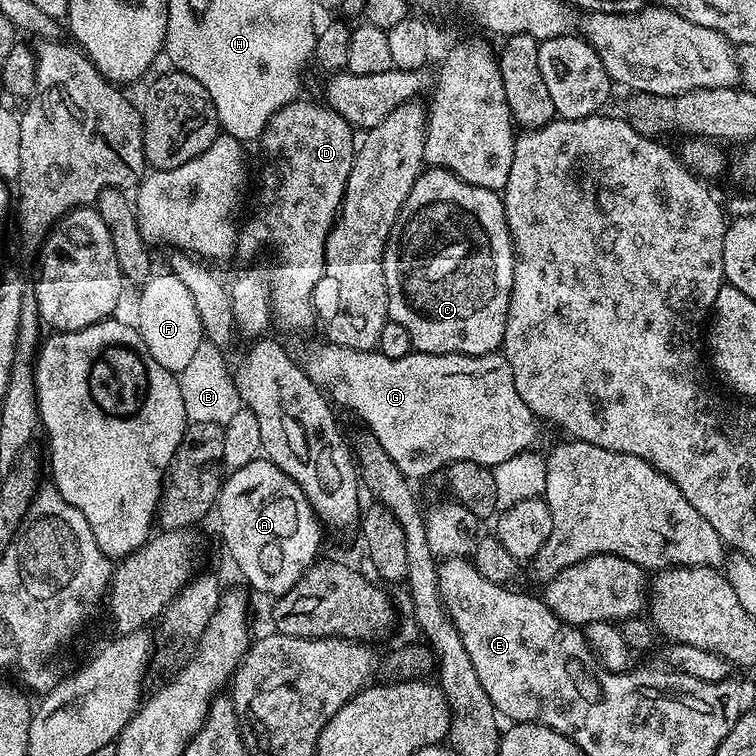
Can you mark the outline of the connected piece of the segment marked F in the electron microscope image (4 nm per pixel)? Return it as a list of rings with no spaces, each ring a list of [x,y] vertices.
[[[171,272],[155,273],[141,285],[134,322],[143,339],[149,359],[166,370],[179,373],[191,361],[204,338],[201,319],[195,309],[194,298],[178,277]]]

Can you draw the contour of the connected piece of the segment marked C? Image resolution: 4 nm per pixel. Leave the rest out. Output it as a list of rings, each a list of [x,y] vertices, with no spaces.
[[[429,167],[421,172],[394,222],[394,230],[390,230],[390,238],[384,251],[384,273],[386,274],[386,294],[388,295],[388,319],[398,322],[398,326],[406,329],[406,334],[410,334],[410,342],[415,351],[430,354],[466,354],[467,356],[487,356],[495,353],[504,343],[508,303],[514,278],[512,231],[509,230],[506,222],[501,193],[491,192],[489,188],[482,186],[474,186],[444,168]]]

